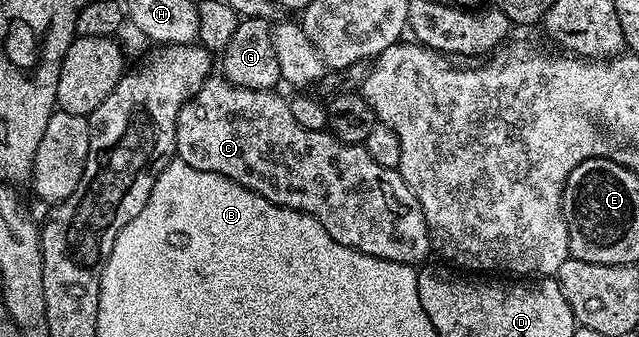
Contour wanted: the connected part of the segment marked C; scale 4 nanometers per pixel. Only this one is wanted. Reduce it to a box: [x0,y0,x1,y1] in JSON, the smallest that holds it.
[177,75,431,266]

